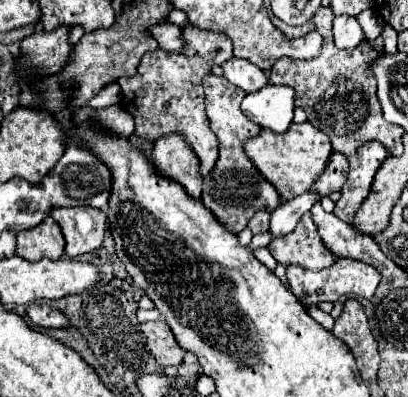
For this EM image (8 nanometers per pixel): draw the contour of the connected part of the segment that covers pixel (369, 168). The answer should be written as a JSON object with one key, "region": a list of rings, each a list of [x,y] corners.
{"region":[[[378,141],[360,145],[356,149],[356,155],[348,157],[348,161],[350,161],[348,181],[342,187],[342,199],[336,203],[336,209],[334,209],[334,213],[342,221],[352,223],[354,213],[360,209],[362,201],[366,199],[366,193],[370,193],[372,179],[386,157],[388,157],[388,151]]]}

